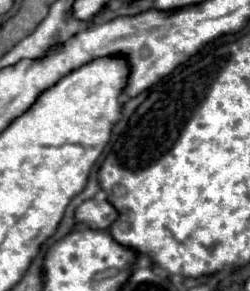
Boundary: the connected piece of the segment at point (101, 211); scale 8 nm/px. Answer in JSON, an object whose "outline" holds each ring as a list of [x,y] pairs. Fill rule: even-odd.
{"outline":[[[86,200],[82,202],[76,212],[74,212],[74,220],[78,224],[86,224],[88,228],[94,228],[94,230],[106,230],[110,228],[110,224],[116,220],[118,212],[106,202],[98,202],[98,200]]]}

